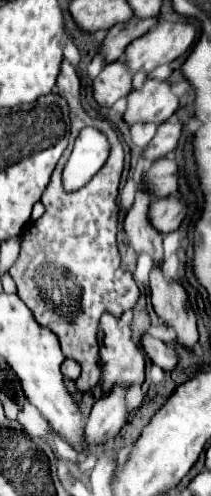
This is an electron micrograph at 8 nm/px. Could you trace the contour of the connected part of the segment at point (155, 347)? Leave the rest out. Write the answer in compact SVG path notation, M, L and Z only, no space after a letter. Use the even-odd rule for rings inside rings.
M143 335L143 337L141 337L141 345L143 345L143 351L147 353L147 357L149 357L155 365L159 365L161 369L171 371L171 369L175 367L175 363L177 363L177 353L175 353L171 347L167 347L161 339L155 339L155 337L151 337L151 335Z

